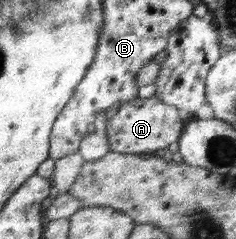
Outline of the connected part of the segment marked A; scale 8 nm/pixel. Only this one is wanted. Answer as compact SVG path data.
M137 98L119 106L119 110L106 122L109 150L121 154L141 154L168 148L183 133L183 124L175 106L160 102L157 98Z

